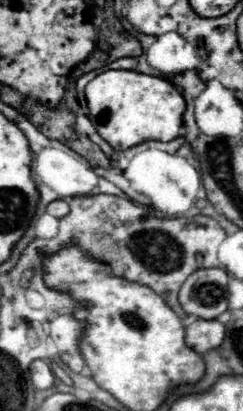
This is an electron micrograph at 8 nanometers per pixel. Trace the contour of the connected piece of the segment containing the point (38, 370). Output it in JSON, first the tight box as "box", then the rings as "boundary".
{"box":[30,360,54,390],"boundary":[[[34,360],[30,366],[30,376],[36,390],[48,390],[54,384],[54,374],[46,360]]]}

